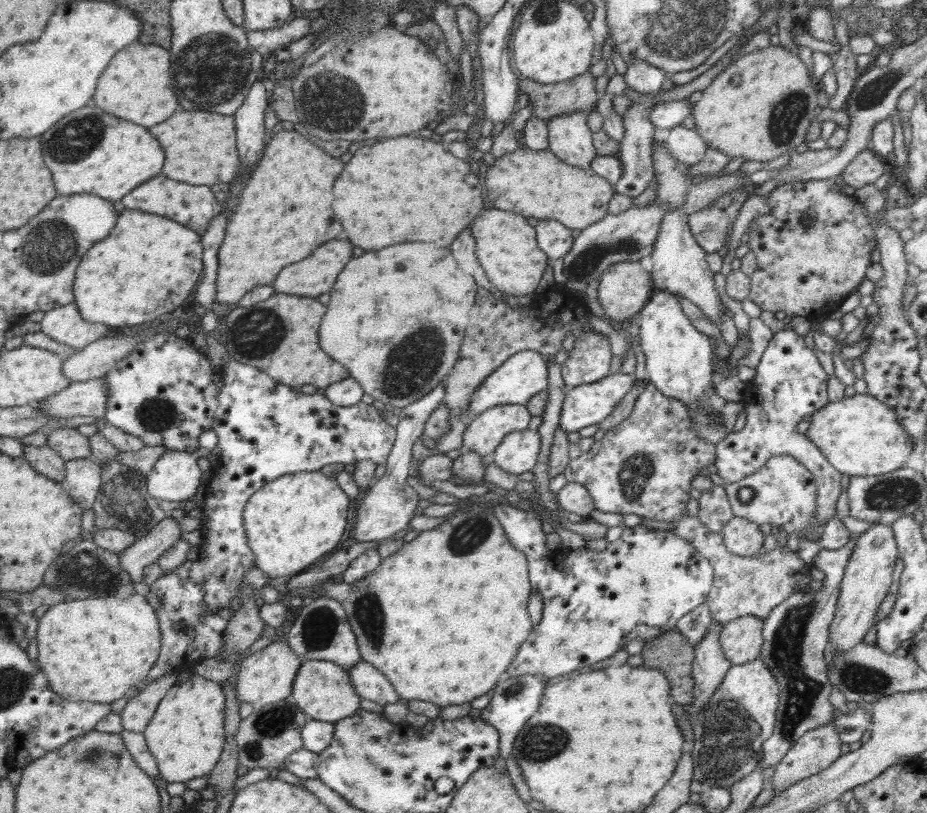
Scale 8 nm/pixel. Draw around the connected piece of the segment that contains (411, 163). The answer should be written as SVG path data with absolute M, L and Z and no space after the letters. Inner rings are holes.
M418 134L386 138L374 142L372 146L362 146L336 180L336 200L332 208L354 246L364 250L376 250L398 242L434 242L438 246L450 246L452 240L468 226L468 222L472 222L472 218L484 208L484 191L478 176L472 174L468 164L444 150L442 144L414 136Z

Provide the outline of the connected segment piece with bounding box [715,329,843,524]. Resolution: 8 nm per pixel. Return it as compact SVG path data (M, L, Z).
M793 329L773 334L755 368L756 375L744 387L742 404L746 422L740 432L726 436L717 444L715 466L718 476L729 485L760 470L774 455L792 455L812 471L816 479L816 519L824 524L836 515L836 502L843 490L843 474L830 464L806 433L801 434L796 429L806 416L814 415L829 402L826 385L829 376L815 351L816 348L806 345L804 337Z

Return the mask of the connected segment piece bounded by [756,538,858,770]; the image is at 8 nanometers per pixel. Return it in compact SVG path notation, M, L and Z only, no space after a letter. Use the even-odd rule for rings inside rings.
M850 538L840 550L822 549L813 558L812 566L825 574L821 591L808 593L800 590L772 609L770 616L764 619L764 645L759 657L776 678L780 700L773 733L763 743L762 755L756 763L762 770L776 766L804 733L826 725L836 716L829 699L832 686L826 675L824 649L828 646L829 628L835 618L840 585L856 539Z

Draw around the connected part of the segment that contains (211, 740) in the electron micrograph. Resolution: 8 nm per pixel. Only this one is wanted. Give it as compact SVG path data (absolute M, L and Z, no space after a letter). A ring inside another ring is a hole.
M197 674L184 681L178 680L158 705L156 714L148 722L143 730L148 749L156 757L158 771L166 779L166 782L184 782L193 778L200 778L210 774L223 752L226 743L226 729L224 729L224 712L226 710L226 693L222 685L212 680L206 680Z

